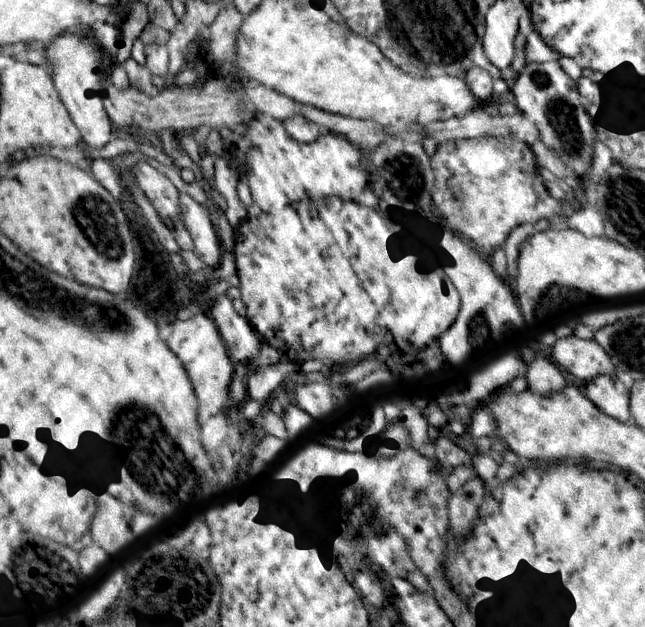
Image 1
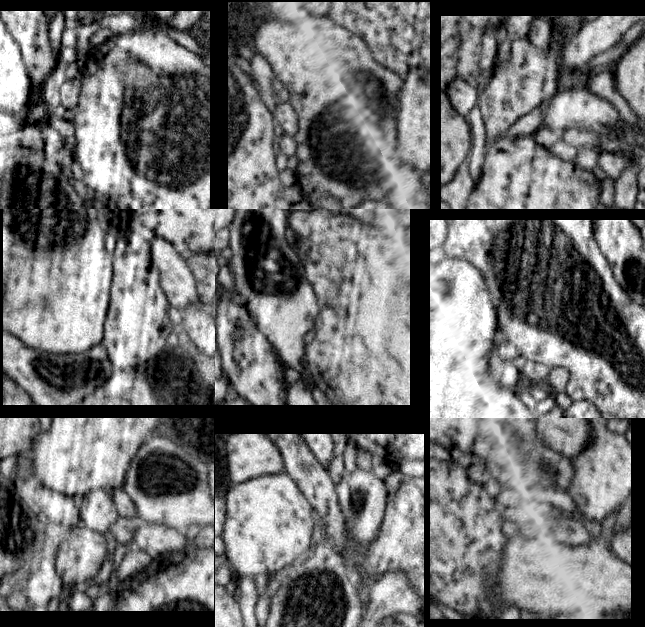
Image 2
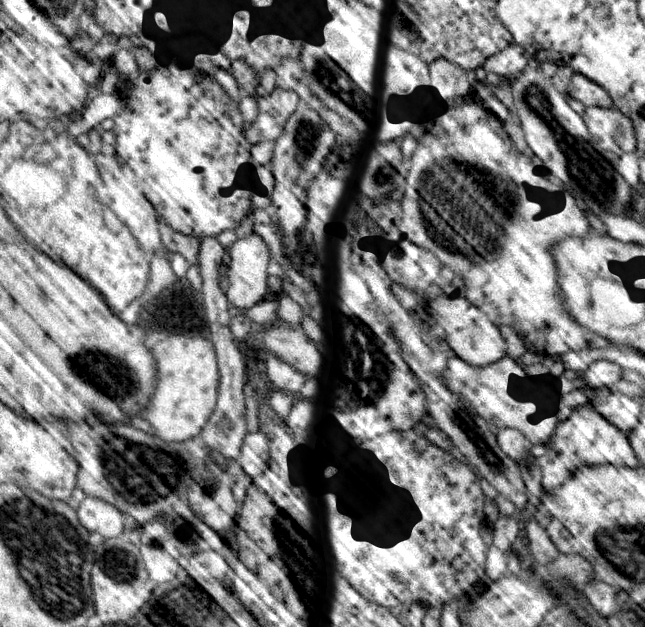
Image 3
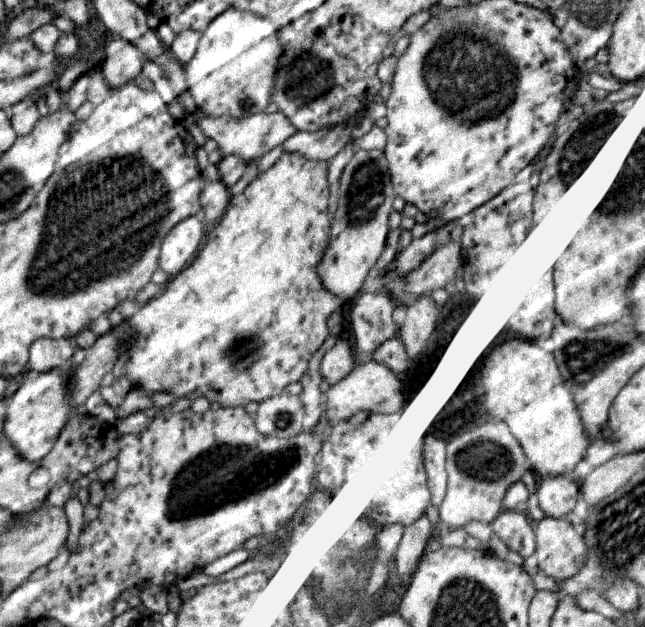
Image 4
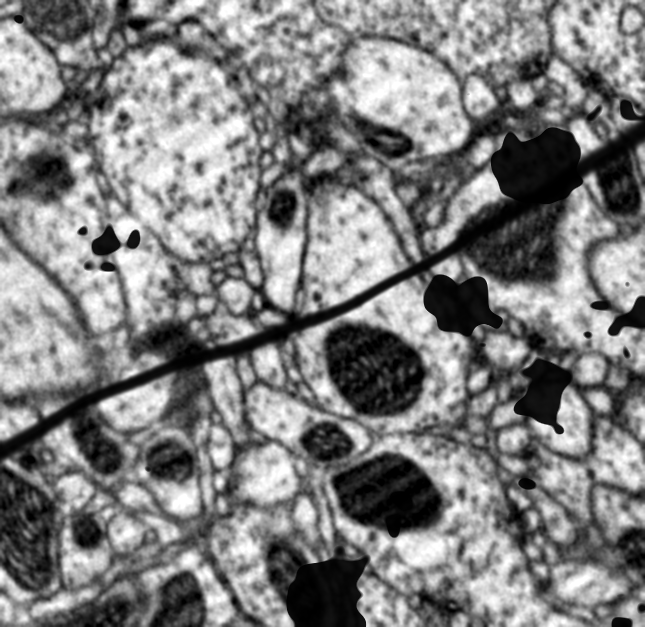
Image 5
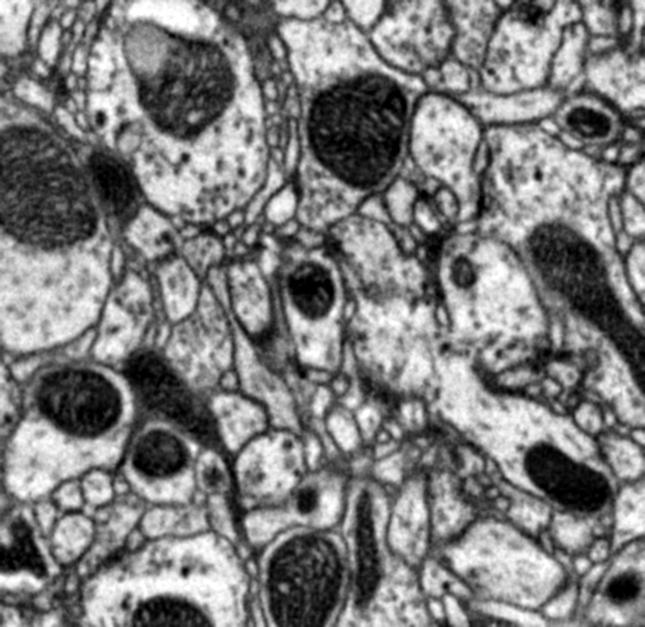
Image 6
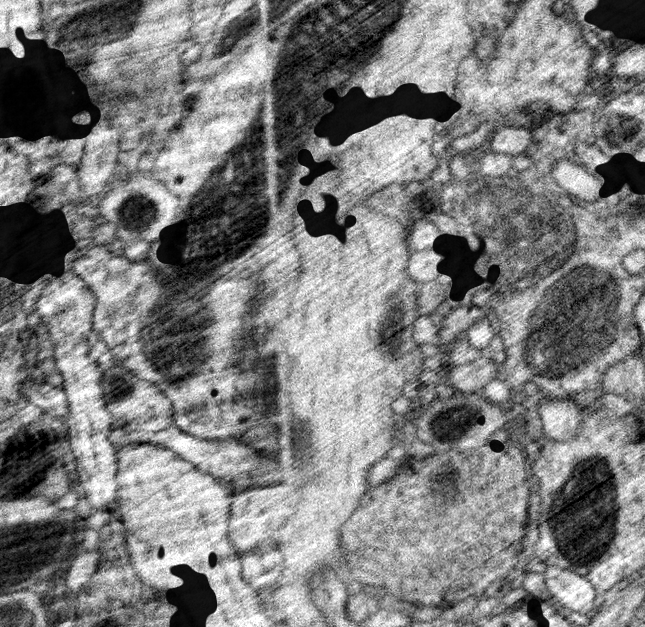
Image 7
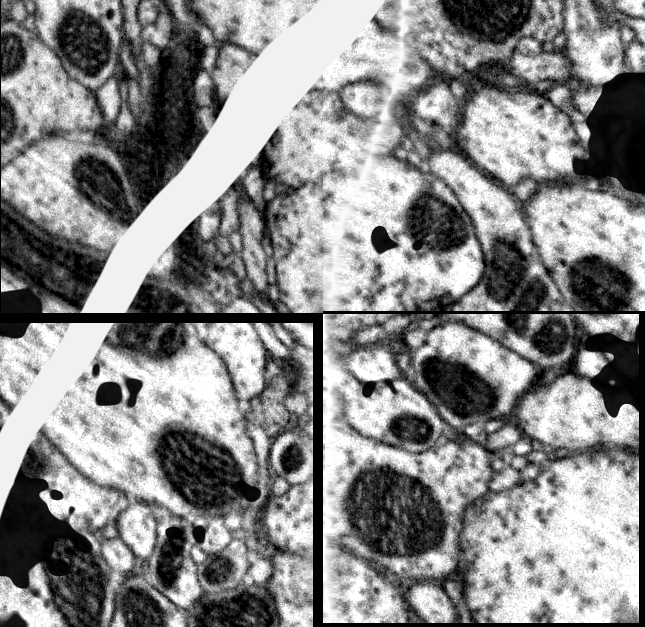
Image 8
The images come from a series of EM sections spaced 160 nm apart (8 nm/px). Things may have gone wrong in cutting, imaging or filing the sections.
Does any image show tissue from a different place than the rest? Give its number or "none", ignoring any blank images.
7

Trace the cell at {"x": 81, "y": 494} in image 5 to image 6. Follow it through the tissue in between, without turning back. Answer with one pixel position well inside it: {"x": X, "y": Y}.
{"x": 97, "y": 487}

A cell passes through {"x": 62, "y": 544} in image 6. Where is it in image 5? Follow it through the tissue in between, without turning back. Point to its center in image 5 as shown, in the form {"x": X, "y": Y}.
{"x": 81, "y": 560}

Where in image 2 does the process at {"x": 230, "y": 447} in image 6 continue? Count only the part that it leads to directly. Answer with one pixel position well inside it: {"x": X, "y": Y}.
{"x": 249, "y": 454}

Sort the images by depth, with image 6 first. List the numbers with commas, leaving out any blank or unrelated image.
6, 2, 4, 5, 3, 1, 8

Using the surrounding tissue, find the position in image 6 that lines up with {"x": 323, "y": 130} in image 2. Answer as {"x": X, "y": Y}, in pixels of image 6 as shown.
{"x": 315, "y": 108}

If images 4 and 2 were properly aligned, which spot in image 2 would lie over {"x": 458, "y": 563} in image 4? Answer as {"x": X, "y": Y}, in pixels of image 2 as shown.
{"x": 197, "y": 581}

